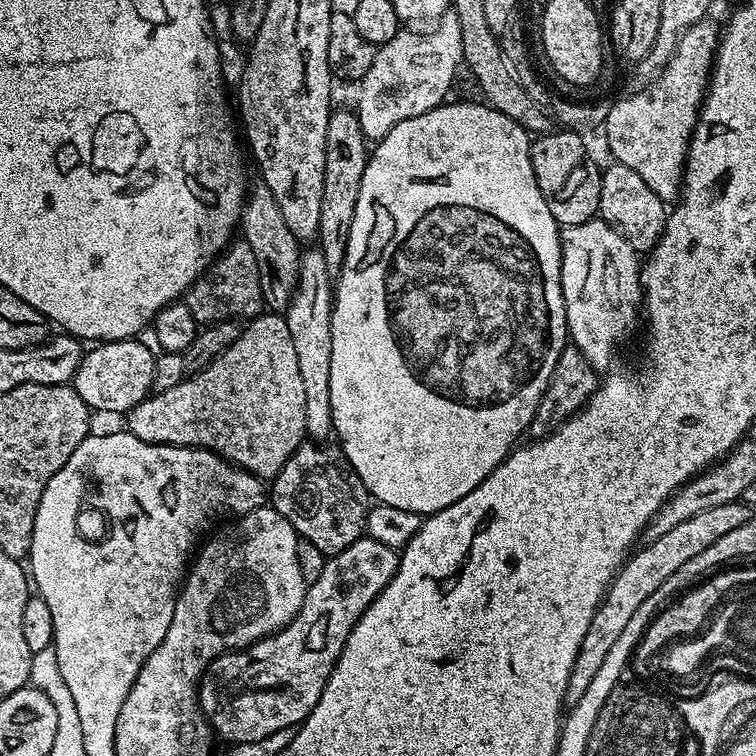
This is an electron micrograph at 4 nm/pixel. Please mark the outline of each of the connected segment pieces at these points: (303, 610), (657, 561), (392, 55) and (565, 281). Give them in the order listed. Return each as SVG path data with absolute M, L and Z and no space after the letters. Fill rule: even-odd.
M364 534L360 539L353 542L352 545L346 546L340 553L329 556L325 559L322 566L322 574L318 577L318 582L307 585L304 601L298 610L296 617L290 621L286 627L278 629L270 636L264 636L261 640L255 640L253 644L247 648L223 652L221 656L209 664L203 676L200 678L200 686L198 695L200 698L200 709L204 711L204 718L208 722L208 727L212 729L217 737L220 736L224 740L228 740L229 745L245 744L246 742L258 742L262 738L270 738L270 734L278 734L278 730L286 730L287 728L295 729L303 724L304 719L312 713L314 706L318 702L318 698L322 698L322 690L326 686L326 682L332 673L332 667L336 664L336 660L340 657L340 651L344 649L346 638L350 638L350 630L354 630L354 626L358 622L358 618L370 606L370 602L374 602L374 598L378 598L378 594L382 594L382 590L390 582L390 578L394 578L394 574L398 570L398 562L400 561L397 549L390 546L382 546L382 542L378 542L373 536Z
M731 500L722 506L710 506L710 510L702 510L694 514L694 518L686 518L686 522L678 522L678 526L674 526L674 530L666 530L662 538L648 540L645 548L637 547L620 565L615 578L604 594L603 602L598 606L590 622L590 630L586 632L586 638L582 640L582 646L578 650L574 670L570 670L570 682L566 686L564 695L565 705L576 704L582 698L582 694L586 694L590 682L594 682L594 674L598 674L602 662L606 662L606 654L614 650L614 642L618 642L622 630L626 630L630 618L634 618L642 602L646 602L646 598L650 598L650 594L654 594L654 590L658 590L658 586L662 586L662 582L666 582L666 578L670 578L674 570L690 562L690 558L698 558L702 550L714 546L714 542L730 534L730 530L738 530L738 526L753 519L754 508L752 506L740 500Z
M451 10L440 17L435 26L433 32L402 30L390 38L390 42L377 47L370 70L366 70L364 79L358 84L360 101L354 104L365 140L381 140L398 126L398 122L418 118L418 114L426 114L426 110L434 110L449 99L448 91L452 88L456 71L461 71L464 63L462 30L458 30L458 18Z
M595 218L561 231L560 281L568 339L586 354L586 362L592 368L611 369L620 343L635 330L639 320L641 323L644 298L641 271L641 257L605 220Z

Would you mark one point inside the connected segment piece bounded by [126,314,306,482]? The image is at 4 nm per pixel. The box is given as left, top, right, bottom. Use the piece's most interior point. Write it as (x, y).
(249, 406)

